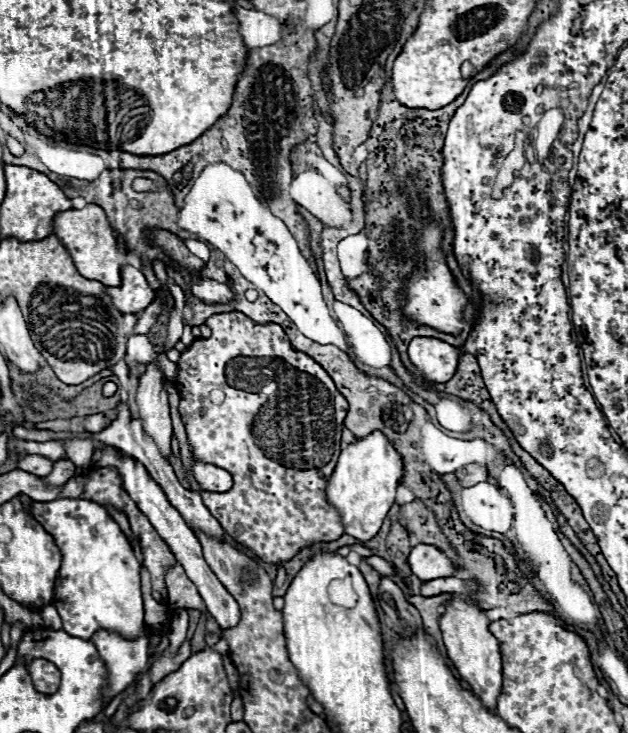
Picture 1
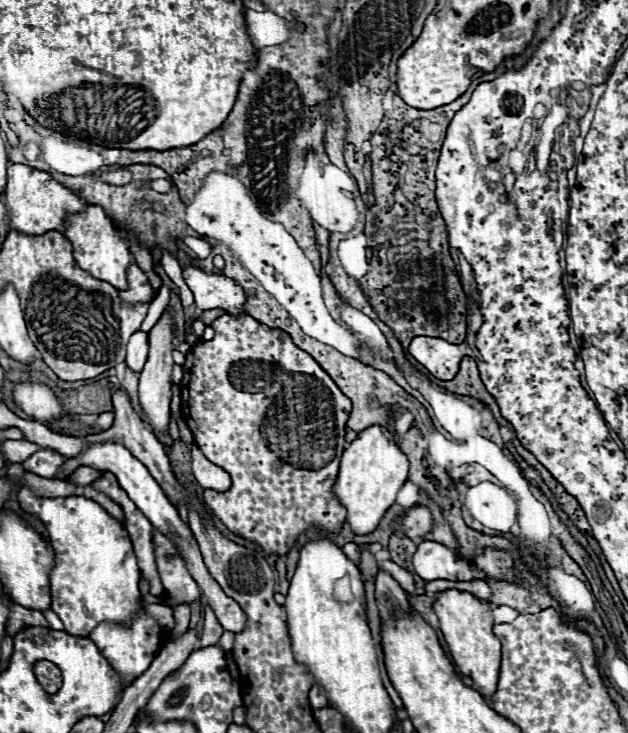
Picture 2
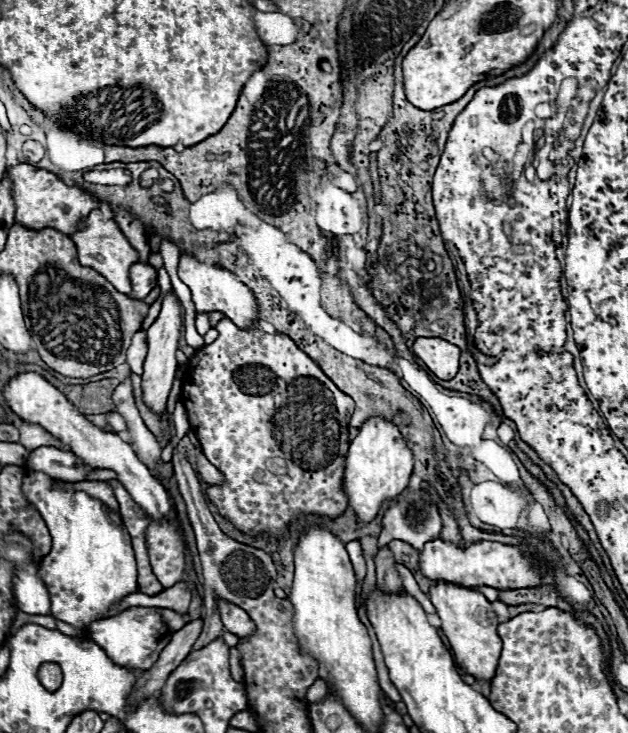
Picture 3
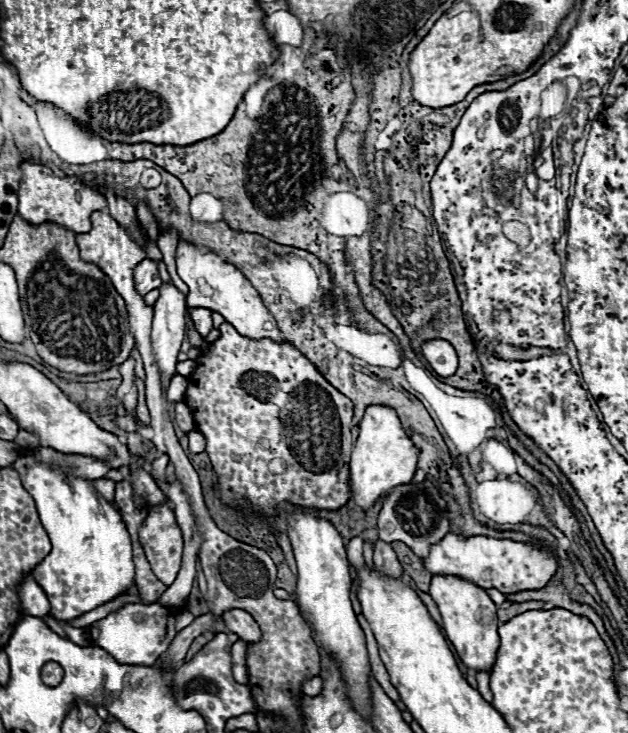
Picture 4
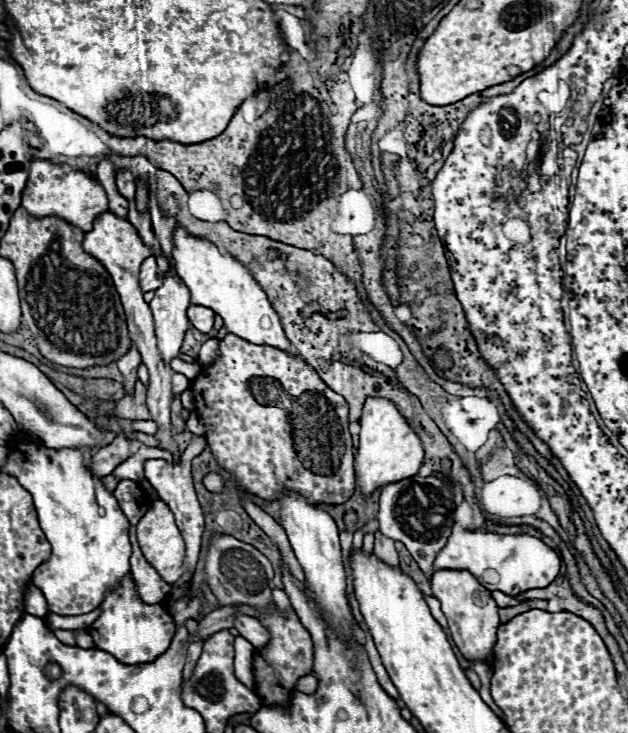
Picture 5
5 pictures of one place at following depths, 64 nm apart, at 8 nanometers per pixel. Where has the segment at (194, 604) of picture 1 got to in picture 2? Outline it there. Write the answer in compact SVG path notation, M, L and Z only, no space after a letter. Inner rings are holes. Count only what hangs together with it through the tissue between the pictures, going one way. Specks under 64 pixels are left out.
M154 532L156 540L156 562L158 562L158 572L162 578L162 584L166 592L172 598L172 604L192 604L200 600L200 590L192 576L188 576L188 570L184 568L184 560L180 560L174 544L168 540L168 536Z

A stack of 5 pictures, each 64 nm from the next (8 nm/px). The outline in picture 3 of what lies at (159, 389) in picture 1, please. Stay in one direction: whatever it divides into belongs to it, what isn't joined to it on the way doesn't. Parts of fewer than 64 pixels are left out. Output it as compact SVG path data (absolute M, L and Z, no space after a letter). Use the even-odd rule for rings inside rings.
M170 292L170 294L166 294L166 298L162 302L162 310L160 310L156 322L146 330L146 334L148 334L148 356L146 356L144 374L142 374L142 400L152 410L152 414L156 414L160 420L166 414L166 402L168 402L168 396L170 396L170 390L172 390L174 372L178 368L174 354L178 350L180 326L182 326L180 302L178 302L176 294Z

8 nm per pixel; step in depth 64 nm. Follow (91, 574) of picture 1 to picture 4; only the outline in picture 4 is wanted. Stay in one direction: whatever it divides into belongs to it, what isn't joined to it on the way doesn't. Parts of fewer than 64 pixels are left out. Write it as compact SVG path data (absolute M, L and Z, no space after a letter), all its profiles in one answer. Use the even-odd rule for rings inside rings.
M22 450L20 458L12 464L12 468L20 472L22 486L34 498L40 520L52 542L52 552L32 570L34 580L48 594L48 600L52 606L50 616L56 616L56 620L74 620L114 600L116 596L128 592L134 586L134 562L132 562L130 534L126 530L126 524L122 522L120 512L108 500L104 500L100 494L94 492L92 482L74 478L70 474L62 474L60 470L46 468L44 464L38 464L32 456L32 450Z

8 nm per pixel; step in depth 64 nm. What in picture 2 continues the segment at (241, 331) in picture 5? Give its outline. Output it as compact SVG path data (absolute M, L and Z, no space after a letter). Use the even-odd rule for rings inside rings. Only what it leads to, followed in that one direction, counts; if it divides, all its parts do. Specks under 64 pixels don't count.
M196 266L184 268L182 274L186 284L194 292L198 316L210 308L224 308L232 316L244 314L242 308L246 302L246 294L234 280L228 280L220 274L206 274Z

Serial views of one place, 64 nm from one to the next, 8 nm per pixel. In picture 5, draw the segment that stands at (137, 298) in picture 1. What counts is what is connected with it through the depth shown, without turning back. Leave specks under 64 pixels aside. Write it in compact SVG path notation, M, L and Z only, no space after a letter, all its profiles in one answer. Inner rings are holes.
M150 256L150 258L146 258L146 260L142 262L138 280L140 280L140 290L142 290L142 292L150 292L150 290L160 288L162 276L160 276L160 272L158 272L156 258L154 258L154 256Z

